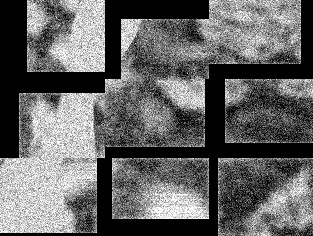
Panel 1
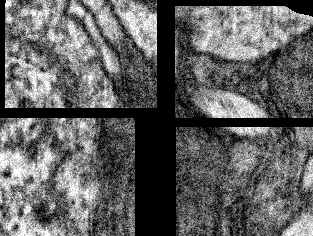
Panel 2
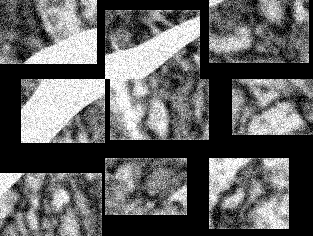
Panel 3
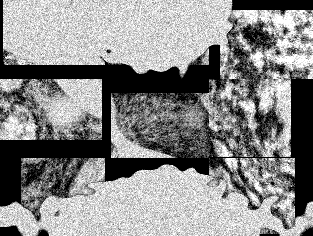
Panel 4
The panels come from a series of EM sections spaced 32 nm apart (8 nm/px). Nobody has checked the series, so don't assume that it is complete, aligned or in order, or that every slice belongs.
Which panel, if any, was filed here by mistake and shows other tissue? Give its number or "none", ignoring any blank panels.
3

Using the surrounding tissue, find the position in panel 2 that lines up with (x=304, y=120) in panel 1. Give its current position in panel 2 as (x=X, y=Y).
(x=121, y=61)

